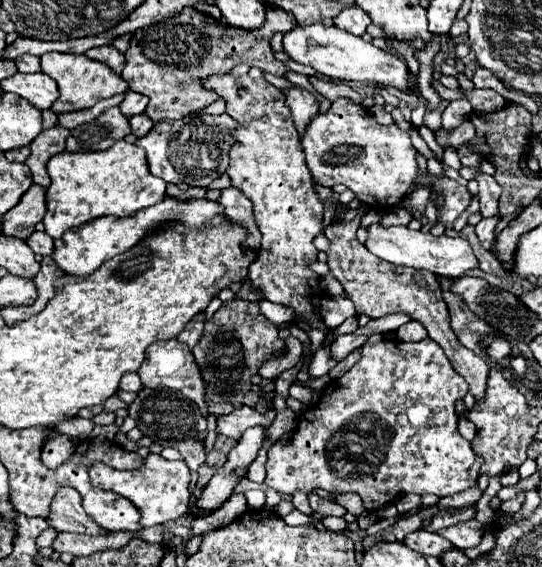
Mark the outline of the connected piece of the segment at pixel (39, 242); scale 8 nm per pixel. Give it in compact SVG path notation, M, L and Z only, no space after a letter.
M34 232L26 242L34 250L34 254L50 256L54 252L54 240L46 232Z

